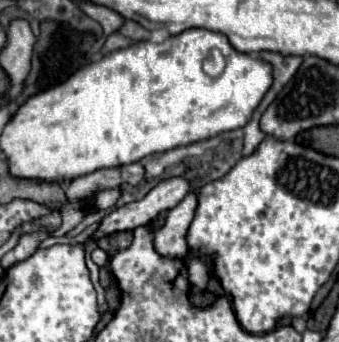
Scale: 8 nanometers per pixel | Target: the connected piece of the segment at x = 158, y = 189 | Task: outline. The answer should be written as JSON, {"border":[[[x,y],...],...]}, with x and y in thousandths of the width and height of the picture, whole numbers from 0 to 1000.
{"border":[[[510,515],[510,520],[475,526],[416,585],[339,608],[327,626],[316,626],[298,643],[298,661],[274,684],[274,696],[304,696],[333,678],[398,673],[404,661],[428,661],[445,643],[457,643],[457,632],[469,632],[475,620],[522,602],[558,561],[563,561],[563,538],[546,515]]]}

